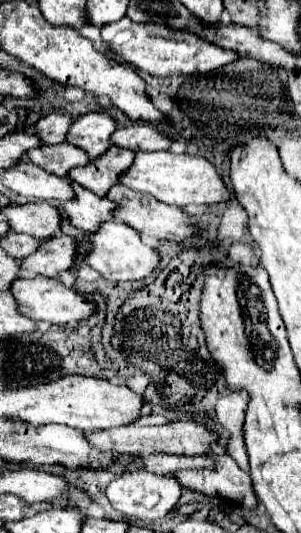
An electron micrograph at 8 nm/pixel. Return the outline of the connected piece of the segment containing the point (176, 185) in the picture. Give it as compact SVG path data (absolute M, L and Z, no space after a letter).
M136 152L134 164L120 174L120 182L136 192L152 194L156 200L186 206L186 204L216 204L230 198L216 168L202 156L172 154L172 152Z

